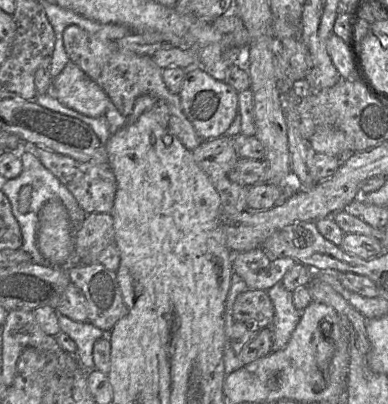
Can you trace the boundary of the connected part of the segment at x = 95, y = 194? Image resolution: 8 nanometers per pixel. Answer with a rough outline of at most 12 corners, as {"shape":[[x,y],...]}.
{"shape":[[34,144],[32,152],[86,214],[110,213],[109,164],[80,162]]}

